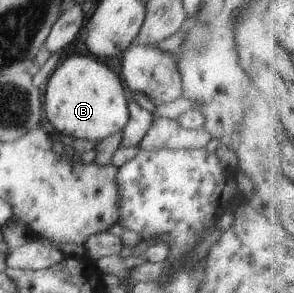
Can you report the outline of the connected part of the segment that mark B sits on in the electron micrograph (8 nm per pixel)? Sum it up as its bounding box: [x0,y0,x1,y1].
[43,55,130,144]

